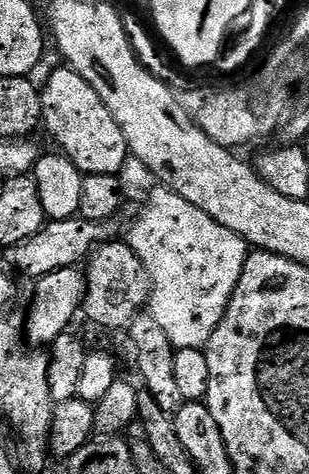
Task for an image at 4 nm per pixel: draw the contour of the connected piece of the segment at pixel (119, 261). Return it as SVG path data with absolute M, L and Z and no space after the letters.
M118 239L107 245L99 245L87 258L87 266L84 270L87 288L85 291L84 316L89 316L101 329L128 330L135 318L142 316L143 310L148 306L149 296L153 290L151 279L147 275L147 267L143 267L143 259L135 255L135 251L124 240Z

